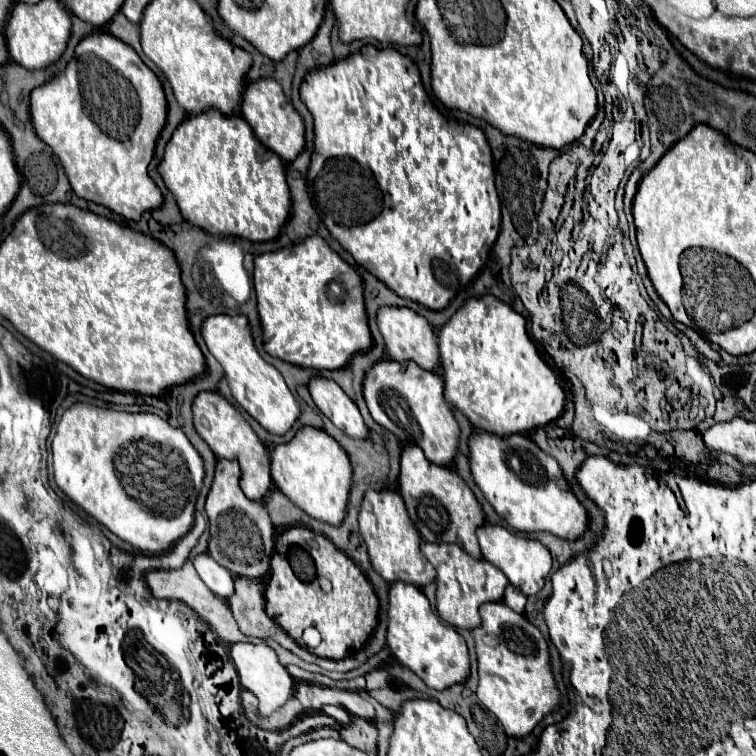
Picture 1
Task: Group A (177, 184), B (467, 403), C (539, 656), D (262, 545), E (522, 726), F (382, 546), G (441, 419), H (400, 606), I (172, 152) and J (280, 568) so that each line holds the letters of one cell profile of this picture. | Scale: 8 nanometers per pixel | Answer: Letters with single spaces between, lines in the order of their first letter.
A I
B
C E
D
F
G
H
J

